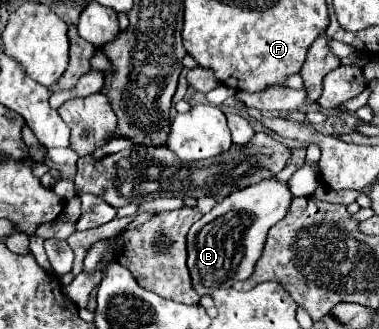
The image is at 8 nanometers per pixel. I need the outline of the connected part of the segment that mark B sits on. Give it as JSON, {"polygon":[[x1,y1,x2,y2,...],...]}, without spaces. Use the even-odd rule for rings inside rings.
{"polygon":[[277,178,261,180,217,200,215,208,197,220,187,234,187,268,197,294,207,296,217,288,229,288,239,280,247,280,253,274,253,266,263,250,263,242,271,226,285,218,289,212,293,194,289,182]]}

